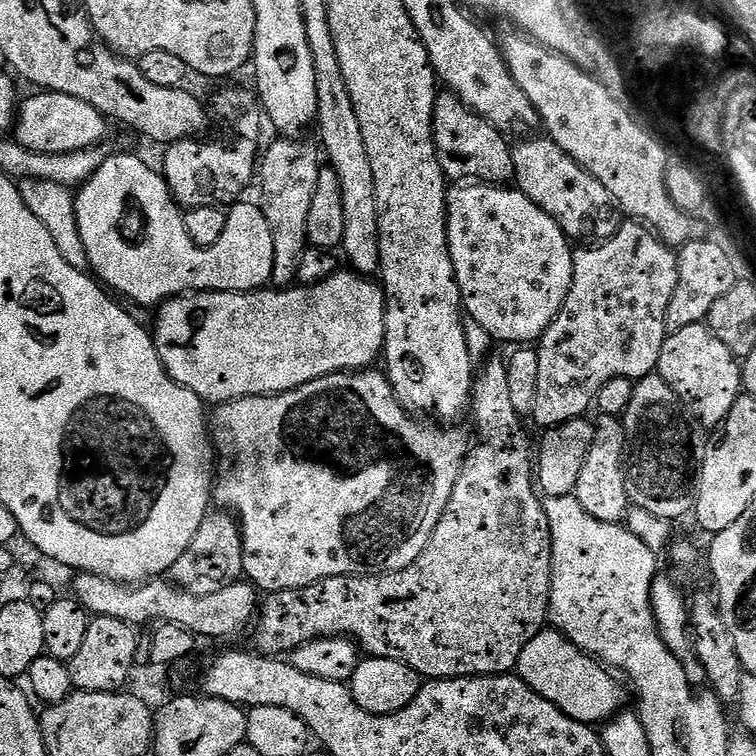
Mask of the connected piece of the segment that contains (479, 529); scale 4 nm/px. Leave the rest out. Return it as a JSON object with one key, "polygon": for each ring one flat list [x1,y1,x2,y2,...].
{"polygon":[[496,354,489,355,475,369,470,397,470,416,472,412,472,420,476,423,476,445,473,448,471,445,470,451,467,453,460,477,454,486,454,494,448,503,448,509,442,514,438,526,434,526,434,534,422,550,422,554,418,554,418,558,414,558,414,562,410,562,410,566,406,566,402,570,374,572,367,576,335,576,319,580,305,588,295,588,294,590,265,595,259,601,258,615,254,620,254,629,256,628,254,648,257,653,280,658,311,640,330,638,331,636,347,636,355,641,361,653,409,664,420,677,428,680,453,680,463,676,502,676,515,669,522,650,526,650,526,642,530,642,530,638,534,638,539,632,545,631,546,625,549,623,548,607,552,593,552,531,550,530,550,522,546,518,544,500,538,495,538,480,534,475,534,440,528,437,528,432,524,429,525,421,514,410,510,398,510,381,506,374,507,369,507,359,503,355,500,357]]}

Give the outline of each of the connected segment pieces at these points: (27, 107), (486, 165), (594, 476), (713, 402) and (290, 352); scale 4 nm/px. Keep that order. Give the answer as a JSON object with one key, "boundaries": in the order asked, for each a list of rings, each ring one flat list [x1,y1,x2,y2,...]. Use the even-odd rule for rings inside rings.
{"boundaries":[[[36,92,28,101,21,103,14,121,14,139,26,150,38,154,70,154,103,145,108,136,109,121,90,102,74,98,70,94]],[[451,90,441,91,436,97,432,137,436,157,449,181,460,182,471,178,476,182,504,186,516,175,512,161,513,145,508,144,509,137,464,105]],[[597,415,594,420,594,438,586,466,578,477,575,497,590,515,602,522,621,523,630,511,626,475,626,441,623,423,614,416]],[[707,323,686,326,665,335,658,375,670,386,670,390,674,390,685,409,697,421,701,420,699,423,705,429,719,429,734,402,742,395,741,361,724,343,718,342]],[[338,270,321,284,268,291,185,292,159,305,154,339,168,377,198,394,205,405,219,406,247,396,276,396,326,374,368,370,375,360,381,359,386,305,383,287,375,279,351,270]]]}

